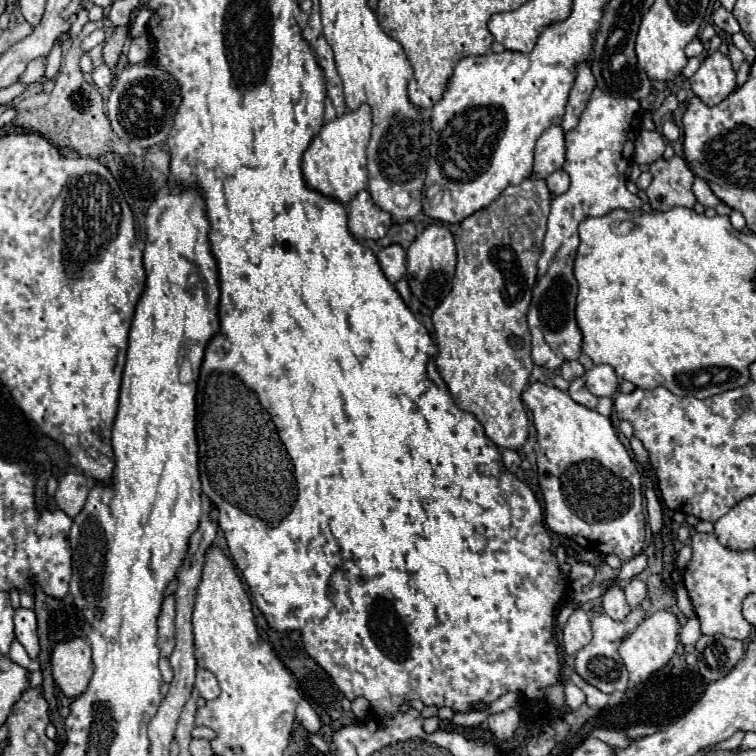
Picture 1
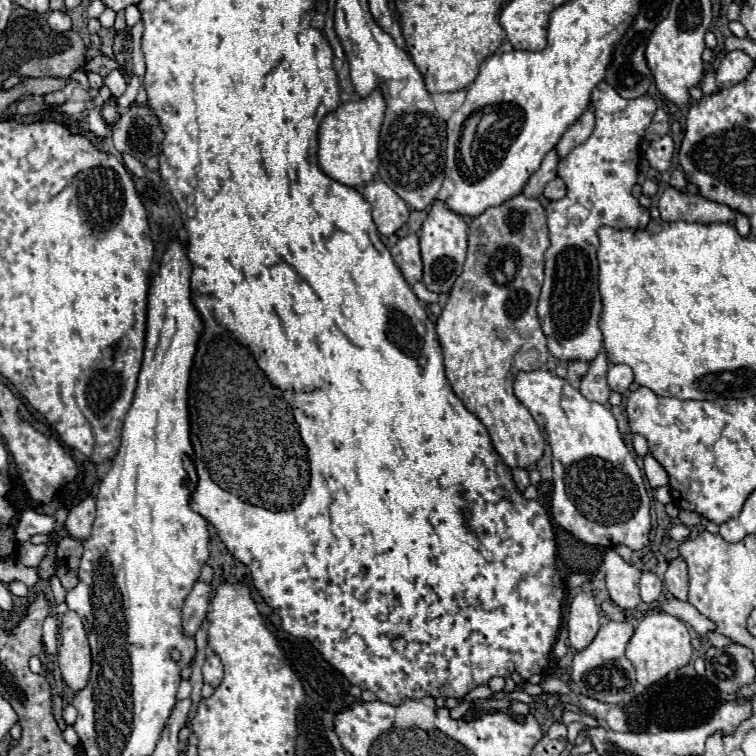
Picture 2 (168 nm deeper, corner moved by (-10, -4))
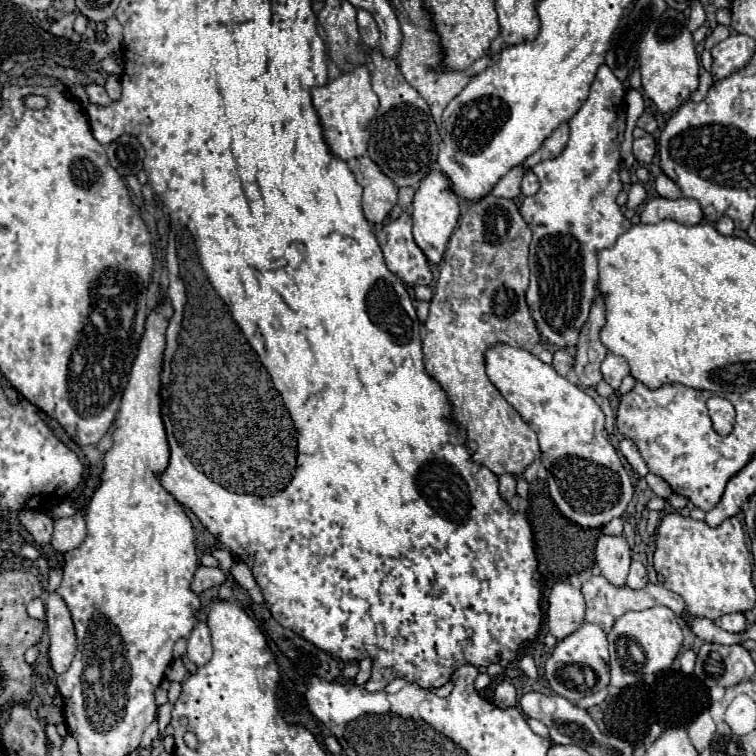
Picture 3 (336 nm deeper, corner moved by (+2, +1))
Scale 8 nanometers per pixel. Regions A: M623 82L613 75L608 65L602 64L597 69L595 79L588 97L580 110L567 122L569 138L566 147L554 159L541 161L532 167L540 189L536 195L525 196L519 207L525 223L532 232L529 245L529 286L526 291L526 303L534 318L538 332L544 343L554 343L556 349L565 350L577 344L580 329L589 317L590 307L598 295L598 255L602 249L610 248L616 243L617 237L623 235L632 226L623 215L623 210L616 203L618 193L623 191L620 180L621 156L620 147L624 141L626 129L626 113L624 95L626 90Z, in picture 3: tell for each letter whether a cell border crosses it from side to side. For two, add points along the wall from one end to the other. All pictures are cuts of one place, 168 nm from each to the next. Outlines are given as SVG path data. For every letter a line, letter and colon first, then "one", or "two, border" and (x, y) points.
A: one

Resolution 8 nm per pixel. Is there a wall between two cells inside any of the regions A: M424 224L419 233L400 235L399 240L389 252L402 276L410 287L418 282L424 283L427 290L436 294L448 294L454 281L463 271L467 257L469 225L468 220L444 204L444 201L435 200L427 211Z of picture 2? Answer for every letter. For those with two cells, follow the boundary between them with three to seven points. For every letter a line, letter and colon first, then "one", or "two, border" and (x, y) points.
A: two, border (419, 233), (418, 249), (422, 263), (421, 281)

